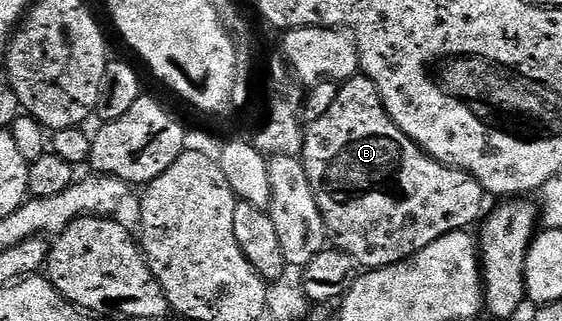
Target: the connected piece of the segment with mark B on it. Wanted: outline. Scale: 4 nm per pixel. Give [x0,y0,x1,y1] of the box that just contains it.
[300,77,484,269]

